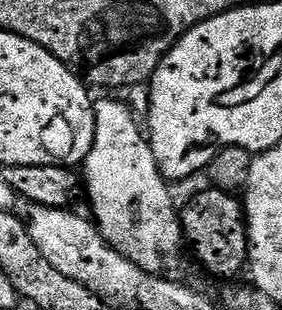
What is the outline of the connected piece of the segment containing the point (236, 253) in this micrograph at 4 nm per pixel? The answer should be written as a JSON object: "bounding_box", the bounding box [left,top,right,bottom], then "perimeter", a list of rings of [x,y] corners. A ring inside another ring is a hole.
{"bounding_box":[181,187,248,283],"perimeter":[[[206,187],[187,206],[181,209],[181,224],[186,248],[191,248],[199,265],[211,277],[222,283],[236,280],[239,272],[248,268],[247,260],[247,210],[236,194],[214,187]]]}

